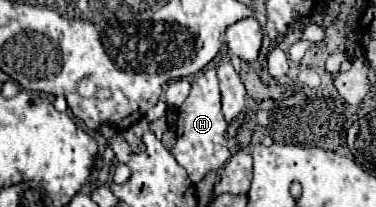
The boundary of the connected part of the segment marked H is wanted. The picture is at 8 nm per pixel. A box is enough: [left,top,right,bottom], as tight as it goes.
[171,67,227,183]

